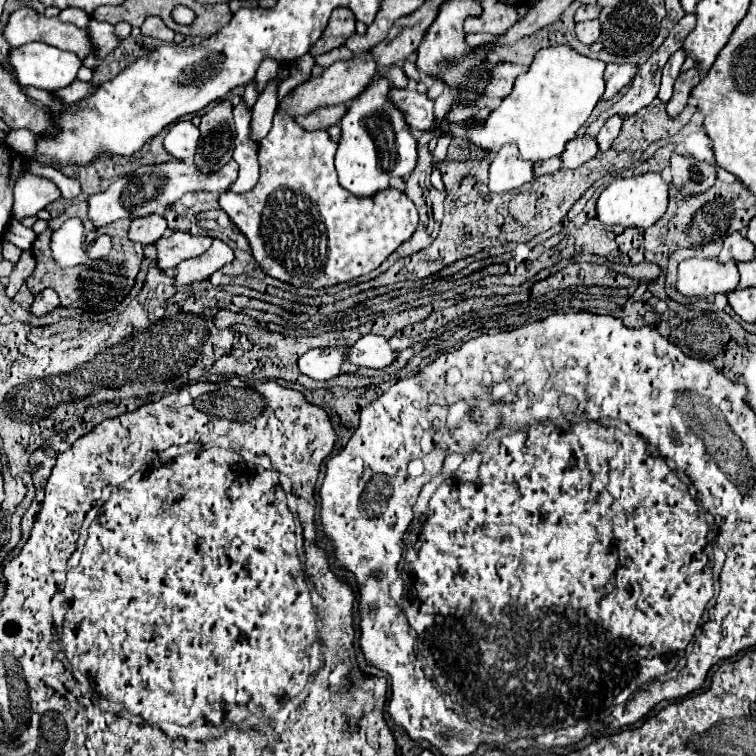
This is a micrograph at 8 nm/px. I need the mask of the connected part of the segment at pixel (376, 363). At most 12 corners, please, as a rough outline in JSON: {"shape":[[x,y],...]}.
{"shape":[[364,335],[346,351],[358,367],[382,369],[396,351],[380,335]]}

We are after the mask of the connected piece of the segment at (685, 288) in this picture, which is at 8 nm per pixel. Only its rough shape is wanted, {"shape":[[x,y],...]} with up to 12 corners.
{"shape":[[684,259],[678,291],[688,297],[738,287],[736,261]]}

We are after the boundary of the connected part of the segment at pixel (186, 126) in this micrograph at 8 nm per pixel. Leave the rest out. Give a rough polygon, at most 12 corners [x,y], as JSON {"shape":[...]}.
{"shape":[[192,121],[170,125],[164,147],[176,159],[192,159],[200,129]]}

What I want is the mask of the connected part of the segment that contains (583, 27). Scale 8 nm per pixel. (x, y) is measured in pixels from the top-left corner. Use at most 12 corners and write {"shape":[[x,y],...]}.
{"shape":[[582,21],[576,35],[582,43],[592,45],[600,37],[600,21]]}

